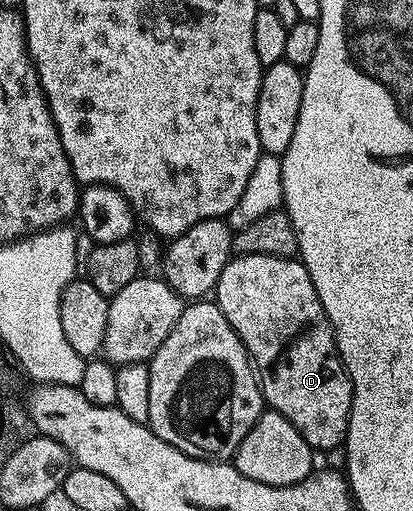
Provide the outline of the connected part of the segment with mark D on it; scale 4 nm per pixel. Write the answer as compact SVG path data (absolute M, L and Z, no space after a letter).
M241 255L232 257L228 259L225 269L221 269L221 277L215 283L213 302L221 309L221 313L225 313L225 321L229 321L229 325L245 345L245 349L250 355L251 362L257 372L266 406L272 411L281 413L281 417L289 420L293 425L293 429L297 429L297 433L301 433L301 437L305 437L307 444L316 452L324 453L333 449L334 446L344 446L347 442L347 426L349 425L349 413L351 412L351 379L343 368L343 359L340 357L335 344L335 331L331 328L329 317L325 317L325 309L317 297L317 289L313 289L313 281L309 277L303 262L295 257L281 255Z

